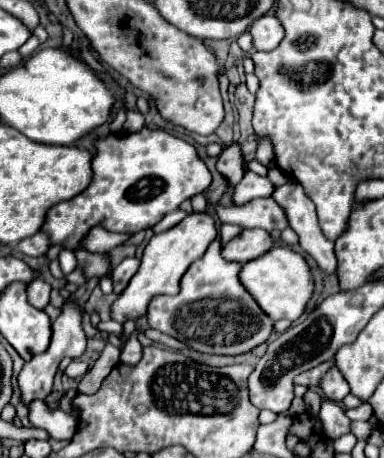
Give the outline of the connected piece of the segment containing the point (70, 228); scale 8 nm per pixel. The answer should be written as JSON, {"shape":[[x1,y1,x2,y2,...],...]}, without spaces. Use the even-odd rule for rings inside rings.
{"shape":[[142,128,140,132,130,132,122,136,102,136,96,138,94,148,96,156,92,158,92,182,88,184,88,188,66,202,54,204,46,214,44,226,40,230,48,234,52,246,60,244,62,248,76,250,88,236,88,232,100,224,108,232,140,232,144,228,152,228,160,218,164,218,172,210,178,210,184,200,204,192,212,182,210,170,200,160,194,146,168,134,166,130]]}

